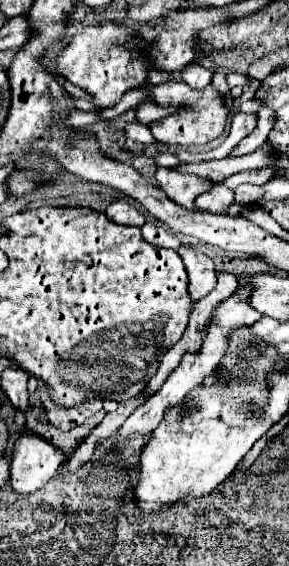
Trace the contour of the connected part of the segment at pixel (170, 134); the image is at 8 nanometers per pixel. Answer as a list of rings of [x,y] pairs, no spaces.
[[[170,80],[170,82],[164,82],[164,84],[158,84],[158,86],[146,86],[142,88],[142,92],[128,92],[126,96],[122,96],[122,100],[118,102],[110,110],[101,110],[99,113],[95,112],[74,112],[72,118],[70,118],[70,126],[90,126],[98,120],[110,120],[118,117],[124,112],[128,112],[130,108],[136,108],[138,104],[144,104],[144,102],[154,102],[156,106],[180,106],[178,112],[162,118],[162,120],[156,120],[150,124],[150,130],[152,130],[152,136],[158,140],[158,142],[164,142],[168,146],[194,146],[194,144],[206,144],[210,140],[214,140],[216,136],[222,134],[224,130],[224,124],[228,120],[228,108],[224,104],[224,98],[220,96],[220,92],[214,88],[214,86],[206,86],[202,90],[194,90],[190,88],[186,82],[180,82],[180,80]]]

